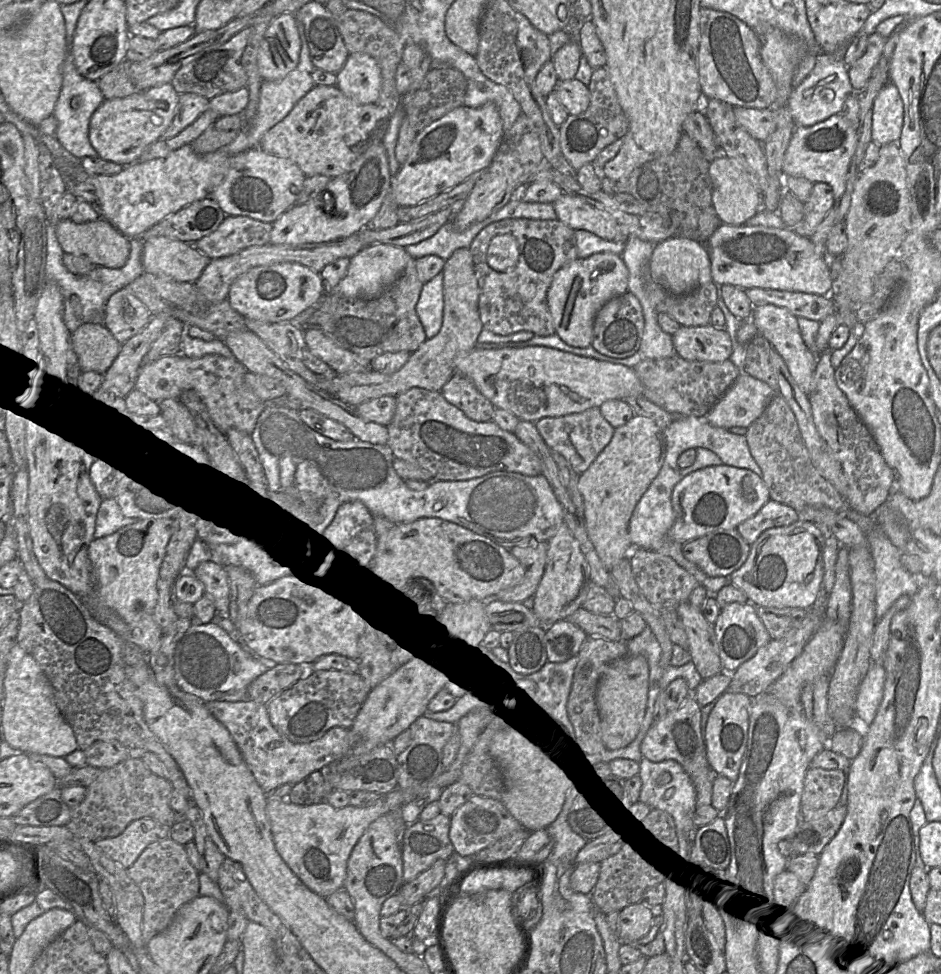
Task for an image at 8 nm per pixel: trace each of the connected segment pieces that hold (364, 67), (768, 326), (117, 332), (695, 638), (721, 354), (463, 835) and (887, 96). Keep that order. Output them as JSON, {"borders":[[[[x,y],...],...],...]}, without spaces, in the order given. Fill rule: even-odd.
{"borders":[[[[365,53],[348,55],[346,63],[336,74],[337,88],[359,104],[375,104],[381,88],[381,70],[377,61]]],[[[766,304],[754,307],[750,319],[755,324],[758,333],[765,337],[783,358],[799,387],[809,395],[813,391],[813,378],[818,354],[805,344],[799,330],[797,317],[783,307]]],[[[125,288],[113,294],[103,309],[103,325],[121,347],[142,331],[151,318],[145,305]]],[[[689,602],[678,605],[676,612],[687,633],[691,661],[703,680],[722,673],[724,668],[719,656],[714,626],[705,619],[701,609]]],[[[711,325],[680,326],[672,335],[672,340],[676,354],[687,360],[721,362],[732,354],[727,331]]],[[[474,794],[451,815],[449,838],[456,853],[474,857],[482,849],[522,828],[523,826],[511,816],[501,801]]],[[[887,83],[872,107],[871,139],[878,145],[897,143],[903,126],[903,103],[898,89]]]]}

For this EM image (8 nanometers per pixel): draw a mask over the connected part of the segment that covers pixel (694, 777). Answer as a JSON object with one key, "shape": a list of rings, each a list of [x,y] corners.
{"shape":[[[688,697],[683,704],[659,721],[654,721],[646,733],[641,745],[642,757],[651,762],[675,760],[689,775],[696,791],[696,807],[711,804],[712,783],[715,777],[707,757],[706,746],[701,730],[701,706],[695,698]]]}

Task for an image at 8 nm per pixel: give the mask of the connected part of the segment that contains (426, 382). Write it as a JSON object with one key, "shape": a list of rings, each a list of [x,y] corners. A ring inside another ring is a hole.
{"shape":[[[470,249],[455,250],[445,261],[442,273],[444,307],[440,331],[410,353],[408,361],[395,373],[384,374],[368,370],[339,374],[327,383],[326,395],[350,407],[356,407],[382,396],[398,396],[415,387],[441,391],[455,373],[455,359],[476,348],[478,336],[483,329],[478,309],[478,283]]]}

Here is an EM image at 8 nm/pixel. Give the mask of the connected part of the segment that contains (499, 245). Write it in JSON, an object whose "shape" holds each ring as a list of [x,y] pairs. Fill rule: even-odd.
{"shape":[[[511,234],[495,236],[487,251],[488,265],[497,272],[507,272],[516,266],[519,259],[518,242]]]}

